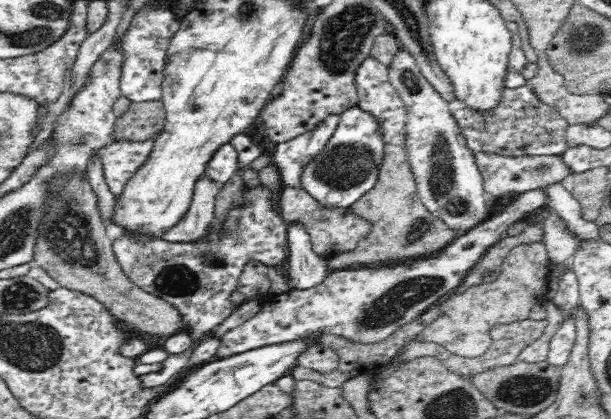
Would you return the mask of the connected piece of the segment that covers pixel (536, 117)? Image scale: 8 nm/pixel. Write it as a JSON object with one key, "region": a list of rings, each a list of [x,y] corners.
{"region":[[[526,84],[518,88],[505,87],[502,90],[501,104],[488,115],[480,115],[470,109],[456,110],[451,113],[458,122],[463,136],[466,138],[467,146],[475,152],[491,152],[500,156],[544,156],[562,155],[569,148],[565,140],[566,130],[569,123],[558,113],[557,108],[549,106],[537,98],[534,89]]]}

